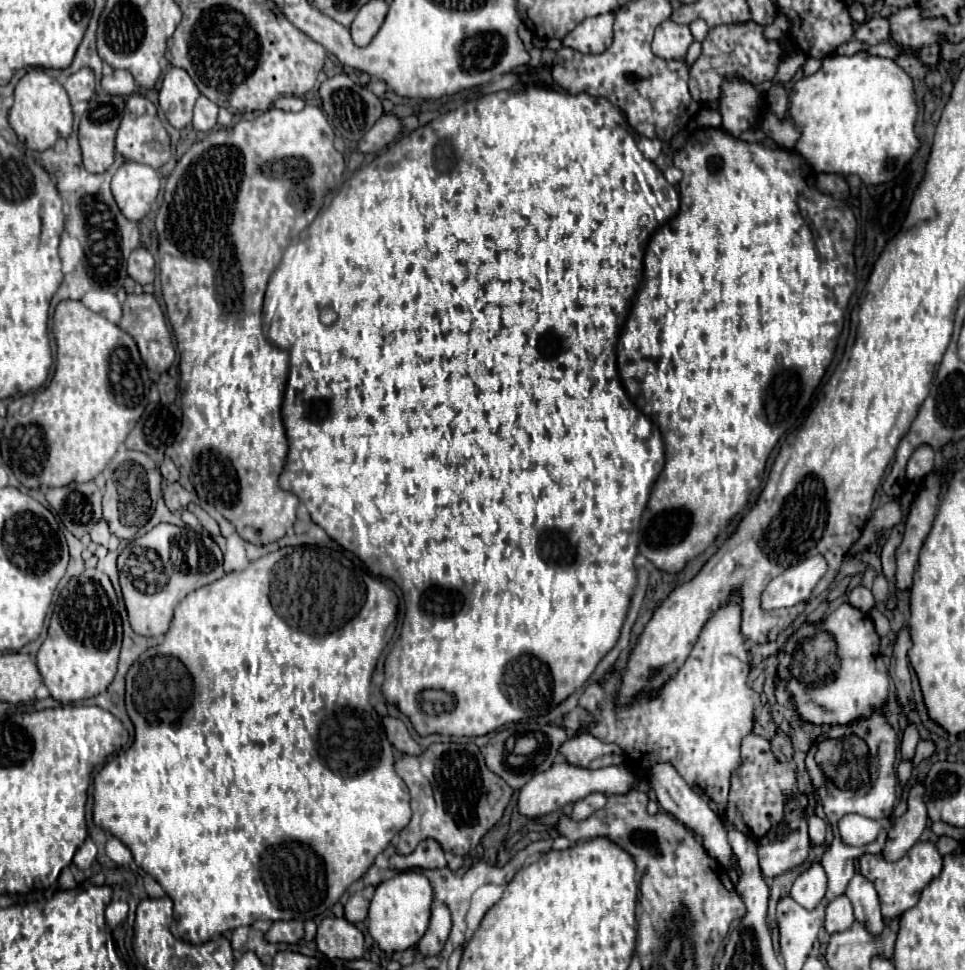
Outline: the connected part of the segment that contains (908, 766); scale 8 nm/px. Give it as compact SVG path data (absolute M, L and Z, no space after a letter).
M912 759L903 760L897 766L897 777L899 783L902 785L907 785L908 781L912 776L912 770L913 770L912 762L913 762Z

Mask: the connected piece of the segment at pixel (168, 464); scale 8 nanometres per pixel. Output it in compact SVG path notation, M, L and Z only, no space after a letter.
M165 457L165 459L161 461L159 469L161 469L161 475L167 479L167 483L175 483L175 481L179 479L179 471L177 471L175 463L173 463L169 457Z

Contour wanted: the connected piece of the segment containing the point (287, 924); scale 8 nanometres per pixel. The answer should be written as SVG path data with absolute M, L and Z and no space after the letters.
M275 921L271 929L265 933L265 941L269 943L299 943L301 939L303 939L301 921Z

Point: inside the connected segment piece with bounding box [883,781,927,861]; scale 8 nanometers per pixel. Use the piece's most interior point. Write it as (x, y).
(905, 832)

